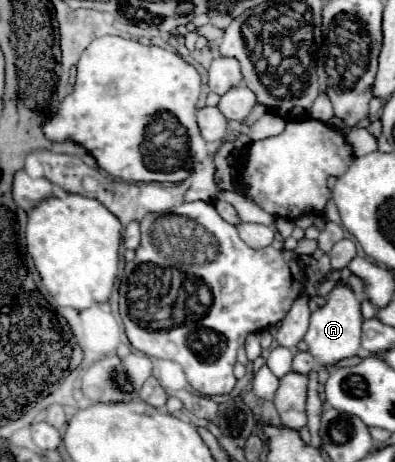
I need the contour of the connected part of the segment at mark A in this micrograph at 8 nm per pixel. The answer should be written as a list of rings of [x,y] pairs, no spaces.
[[[337,283],[331,289],[331,293],[327,295],[327,305],[319,307],[311,315],[311,325],[309,325],[309,331],[307,331],[303,341],[307,343],[309,353],[323,367],[331,367],[331,365],[337,365],[341,359],[349,359],[349,357],[355,357],[361,353],[361,345],[359,345],[361,323],[363,323],[361,303],[355,299],[353,291],[347,285]]]

